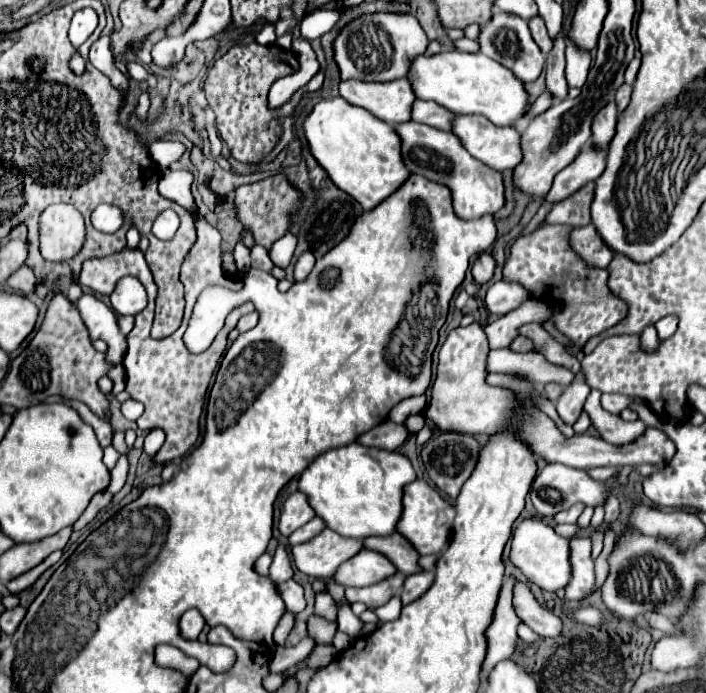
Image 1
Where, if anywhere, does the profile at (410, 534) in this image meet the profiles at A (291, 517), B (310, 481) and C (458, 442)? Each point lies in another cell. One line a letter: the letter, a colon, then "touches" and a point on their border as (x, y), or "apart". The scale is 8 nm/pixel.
A: apart
B: touches (401, 503)
C: touches (434, 486)

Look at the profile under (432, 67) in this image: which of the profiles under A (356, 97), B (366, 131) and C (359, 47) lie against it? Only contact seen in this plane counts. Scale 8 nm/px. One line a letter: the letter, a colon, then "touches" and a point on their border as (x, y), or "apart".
A: touches (410, 88)
B: apart
C: touches (411, 62)

